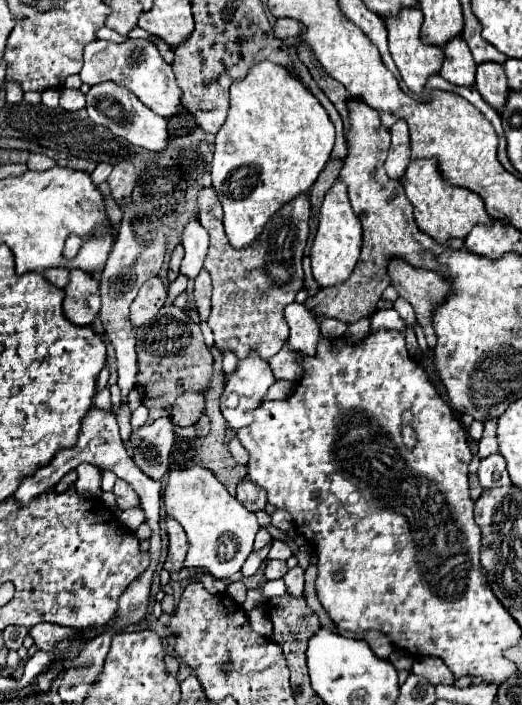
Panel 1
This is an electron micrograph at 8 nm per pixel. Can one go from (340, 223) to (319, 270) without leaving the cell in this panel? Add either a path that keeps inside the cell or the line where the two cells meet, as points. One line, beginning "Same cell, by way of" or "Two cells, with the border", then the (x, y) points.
Same cell, by way of (335, 224), (333, 253)

